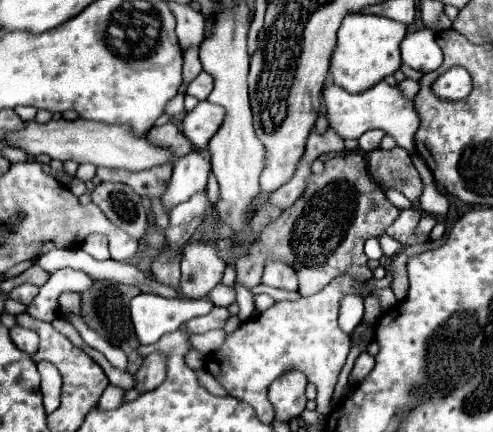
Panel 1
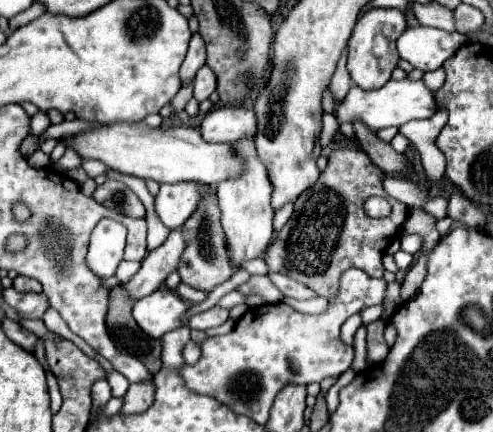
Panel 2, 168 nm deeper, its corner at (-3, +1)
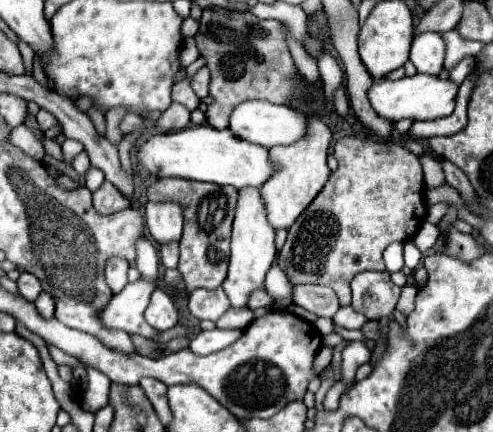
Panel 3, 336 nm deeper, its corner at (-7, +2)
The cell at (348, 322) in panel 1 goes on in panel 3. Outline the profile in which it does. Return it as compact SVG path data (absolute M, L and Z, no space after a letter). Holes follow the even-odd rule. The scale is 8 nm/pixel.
M348 342L342 350L342 380L346 380L350 386L354 384L356 368L366 364L370 360L370 350L364 342Z

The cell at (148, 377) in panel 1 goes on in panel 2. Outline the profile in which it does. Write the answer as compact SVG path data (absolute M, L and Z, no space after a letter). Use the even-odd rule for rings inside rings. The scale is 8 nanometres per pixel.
M134 383L128 387L126 395L122 397L124 405L120 415L134 415L144 413L154 403L154 383Z

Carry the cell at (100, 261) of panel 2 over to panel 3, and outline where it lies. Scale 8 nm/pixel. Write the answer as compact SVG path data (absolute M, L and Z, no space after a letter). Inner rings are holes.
M108 258L108 266L106 266L106 284L112 288L114 294L118 294L126 284L126 272L128 272L130 264L124 258Z

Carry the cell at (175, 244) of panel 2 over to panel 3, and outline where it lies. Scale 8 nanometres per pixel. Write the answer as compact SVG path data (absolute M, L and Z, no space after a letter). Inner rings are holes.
M138 278L136 282L126 284L126 288L120 294L114 294L114 298L102 310L100 318L104 326L124 330L128 334L140 334L150 339L156 338L160 332L154 330L144 320L144 310L154 290L156 286L152 286L150 282L144 282L144 278Z

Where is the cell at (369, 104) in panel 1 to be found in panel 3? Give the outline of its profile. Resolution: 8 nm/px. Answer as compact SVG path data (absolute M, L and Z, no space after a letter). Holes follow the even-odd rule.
M416 74L416 76L404 76L400 80L380 80L374 82L368 90L368 100L376 114L380 118L386 118L388 122L398 122L402 118L410 120L434 120L442 116L450 116L454 110L454 98L456 98L458 86L448 78L428 76L428 74Z

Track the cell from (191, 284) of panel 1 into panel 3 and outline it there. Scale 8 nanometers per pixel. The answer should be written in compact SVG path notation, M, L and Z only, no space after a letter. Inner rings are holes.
M162 178L150 184L148 200L176 200L184 206L184 234L180 240L178 270L184 278L188 292L196 288L216 290L218 286L222 286L230 260L230 228L234 220L236 198L238 190L234 186L218 186L182 178Z

